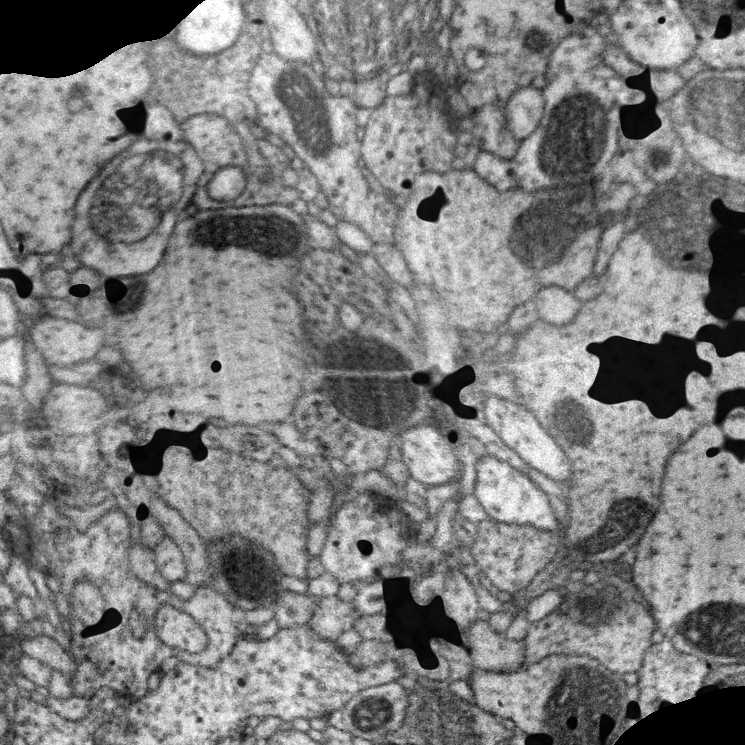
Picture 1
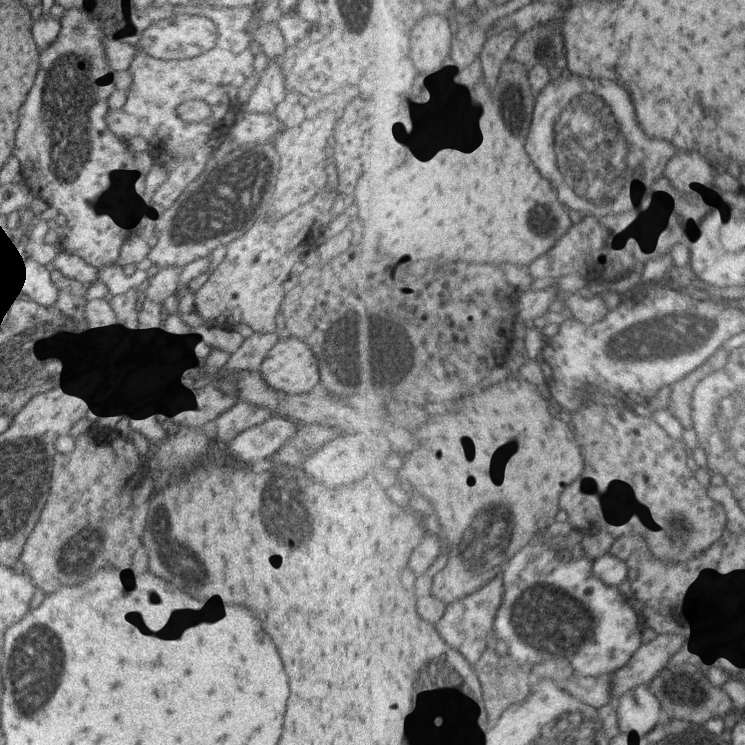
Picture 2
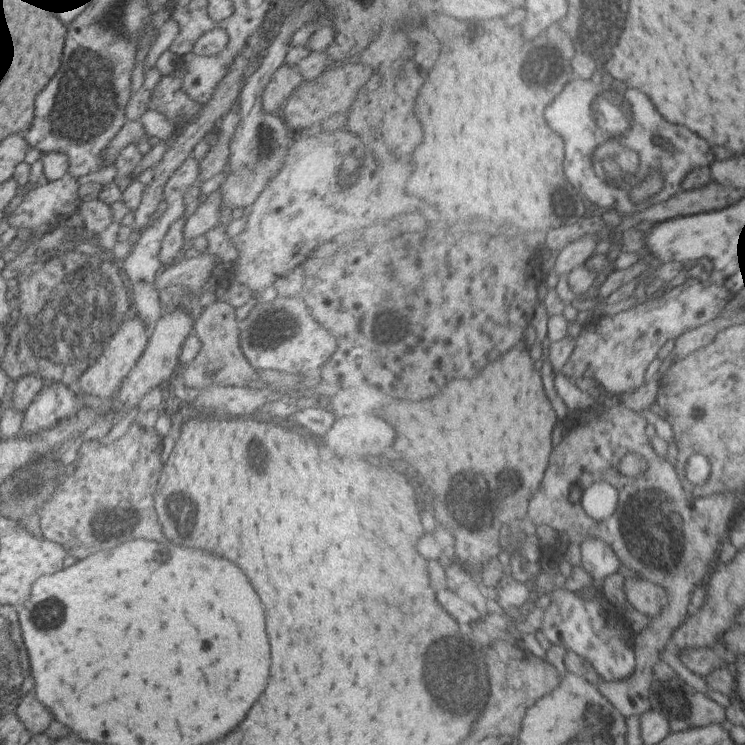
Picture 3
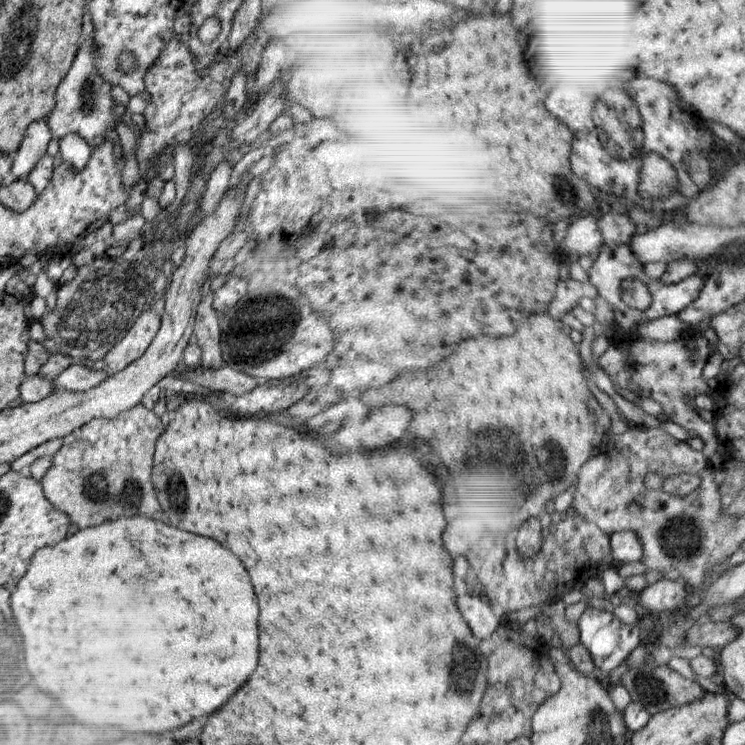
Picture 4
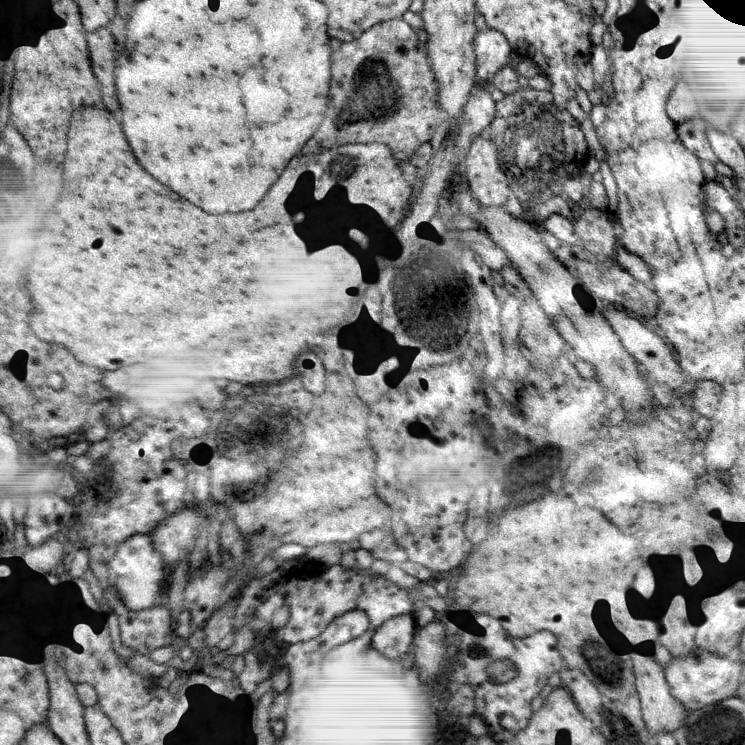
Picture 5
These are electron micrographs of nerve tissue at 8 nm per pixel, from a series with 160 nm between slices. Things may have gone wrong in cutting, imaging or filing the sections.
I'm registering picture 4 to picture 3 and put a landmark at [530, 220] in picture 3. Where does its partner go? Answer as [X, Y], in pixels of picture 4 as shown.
[537, 213]

